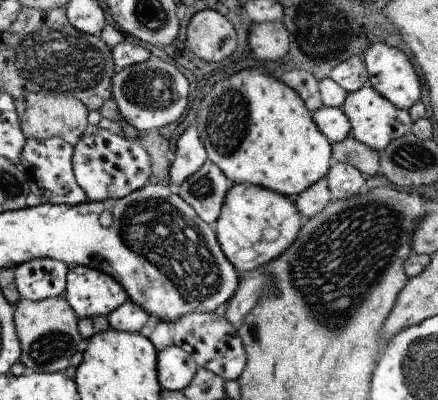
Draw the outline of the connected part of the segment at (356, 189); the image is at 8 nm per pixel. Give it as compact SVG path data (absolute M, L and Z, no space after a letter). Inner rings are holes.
M334 161L326 175L332 200L348 199L365 190L366 177L356 167Z

